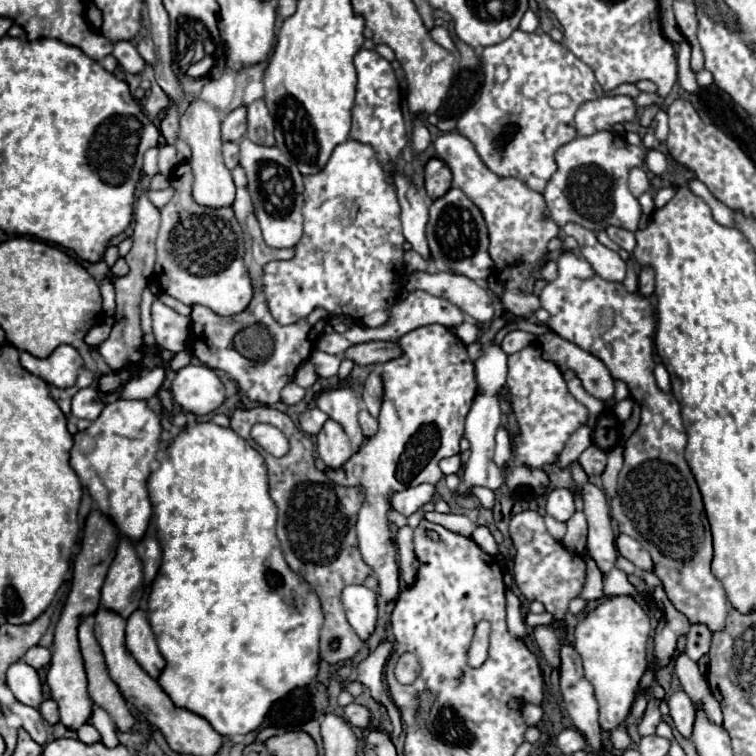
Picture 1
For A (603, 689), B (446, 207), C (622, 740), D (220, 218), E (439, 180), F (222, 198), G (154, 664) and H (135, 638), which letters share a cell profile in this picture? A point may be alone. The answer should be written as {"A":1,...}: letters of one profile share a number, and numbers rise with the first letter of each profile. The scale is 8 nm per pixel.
{"A":1,"B":2,"C":3,"D":4,"E":5,"F":6,"G":7,"H":7}

